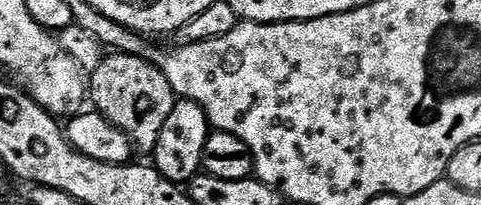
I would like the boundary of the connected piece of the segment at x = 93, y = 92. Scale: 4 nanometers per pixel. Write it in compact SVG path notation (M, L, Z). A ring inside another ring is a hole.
M113 51L105 55L96 69L90 72L90 104L112 124L128 134L137 149L148 154L155 153L158 134L170 118L178 99L170 86L164 69L159 63L143 60L132 52Z

